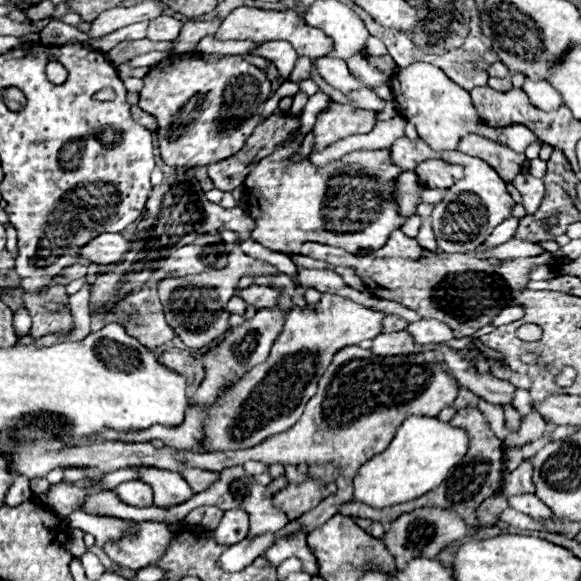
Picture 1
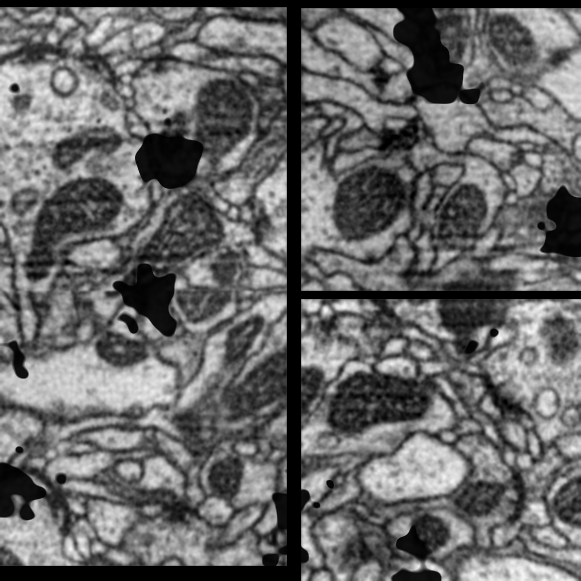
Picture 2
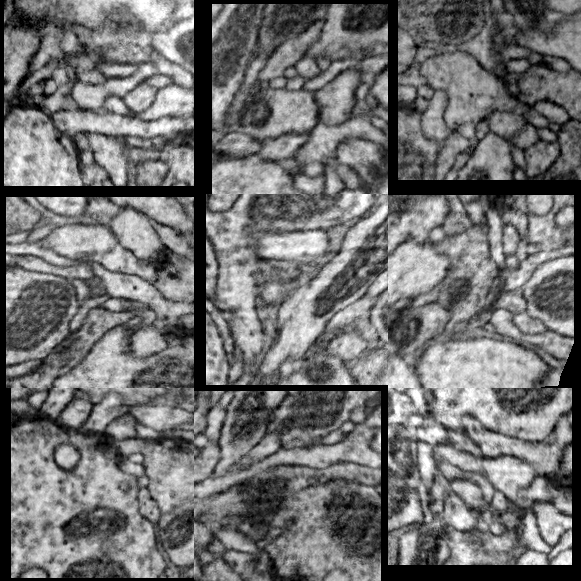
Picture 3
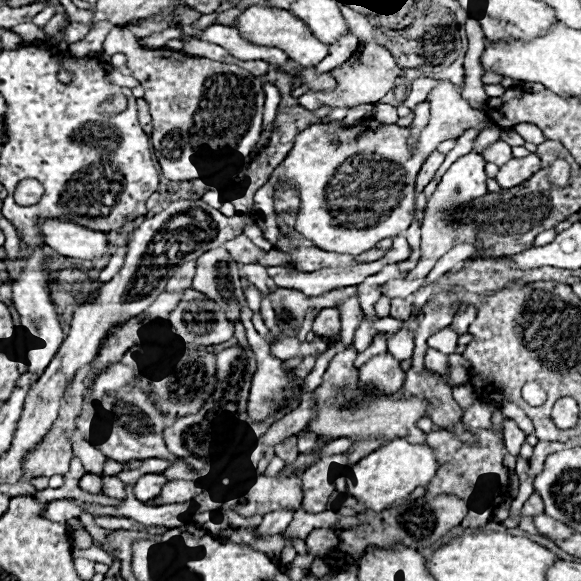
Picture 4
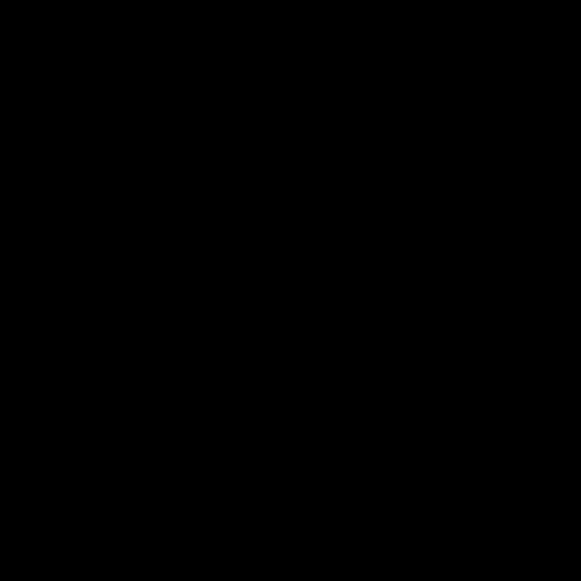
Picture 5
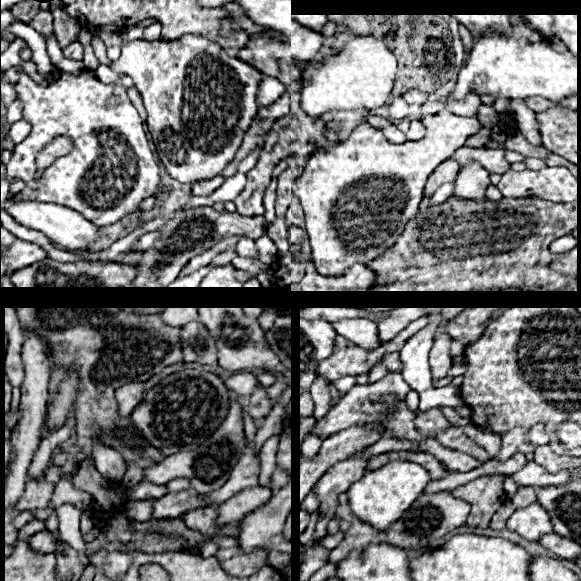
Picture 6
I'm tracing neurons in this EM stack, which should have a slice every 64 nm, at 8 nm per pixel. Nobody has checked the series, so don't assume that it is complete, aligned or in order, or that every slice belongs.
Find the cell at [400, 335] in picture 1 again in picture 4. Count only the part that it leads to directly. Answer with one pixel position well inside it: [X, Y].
[383, 375]

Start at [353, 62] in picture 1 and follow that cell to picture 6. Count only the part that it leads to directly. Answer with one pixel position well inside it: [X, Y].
[286, 15]

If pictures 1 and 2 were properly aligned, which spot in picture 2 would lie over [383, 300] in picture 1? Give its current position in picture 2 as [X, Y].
[390, 314]

